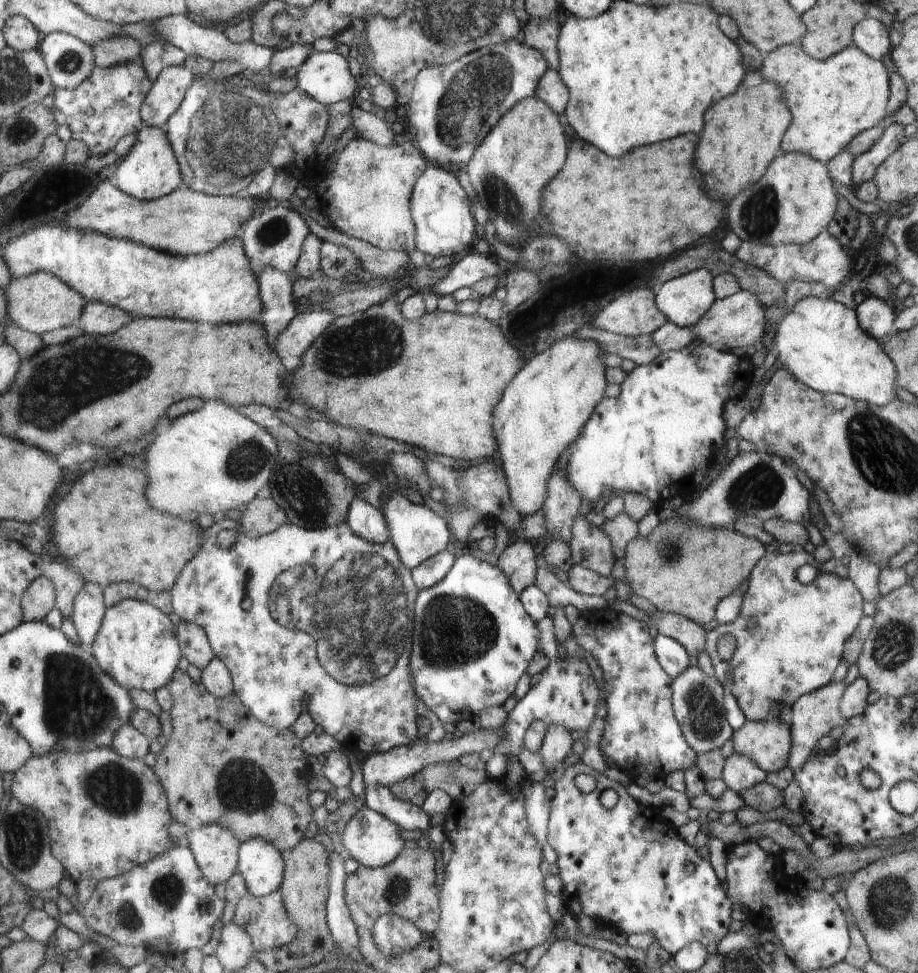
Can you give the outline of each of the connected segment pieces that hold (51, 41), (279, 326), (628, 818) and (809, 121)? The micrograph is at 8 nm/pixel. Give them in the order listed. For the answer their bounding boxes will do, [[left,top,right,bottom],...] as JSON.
[[41,33,98,88],[257,267,300,340],[547,761,734,956],[761,44,889,164]]

